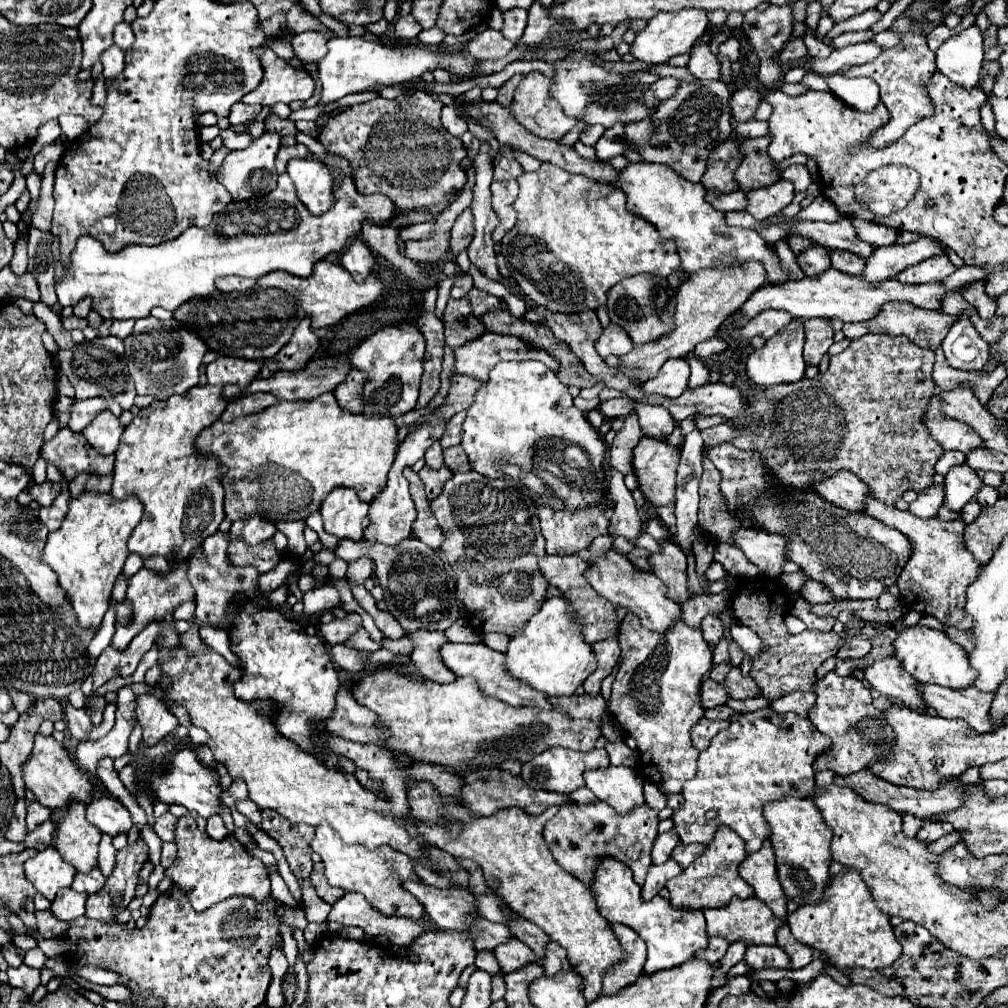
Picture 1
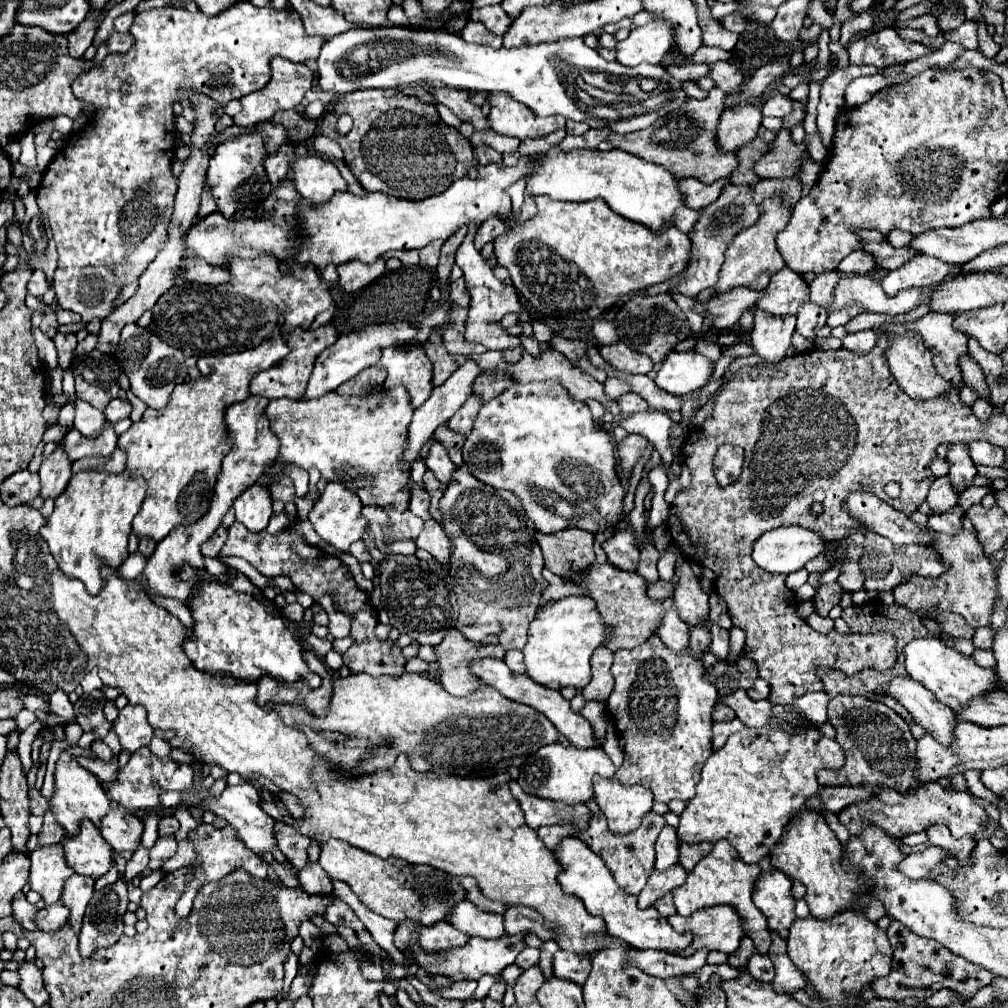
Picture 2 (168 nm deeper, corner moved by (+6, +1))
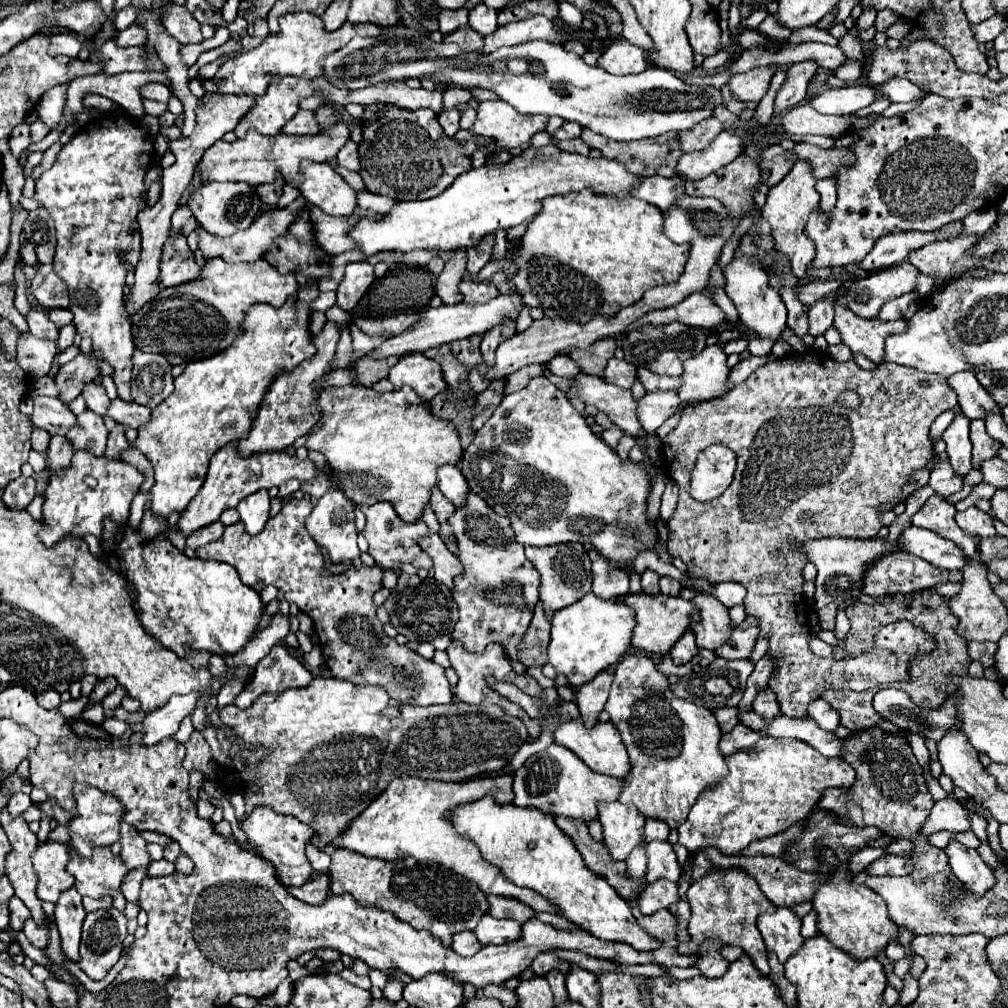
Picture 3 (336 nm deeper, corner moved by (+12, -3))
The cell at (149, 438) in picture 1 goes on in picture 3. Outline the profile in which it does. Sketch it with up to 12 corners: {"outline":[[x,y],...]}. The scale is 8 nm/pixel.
{"outline":[[317,280],[253,304],[227,350],[189,362],[131,444],[151,510],[185,510],[211,456],[249,436],[273,378],[317,352]]}

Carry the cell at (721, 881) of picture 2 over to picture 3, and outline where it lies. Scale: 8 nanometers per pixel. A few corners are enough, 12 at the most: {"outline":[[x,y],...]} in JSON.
{"outline":[[741,870],[693,882],[695,944],[739,946],[763,976],[757,916],[775,906]]}

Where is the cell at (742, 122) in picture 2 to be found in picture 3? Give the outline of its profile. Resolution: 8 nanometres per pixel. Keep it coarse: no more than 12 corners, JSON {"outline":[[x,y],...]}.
{"outline":[[723,130],[701,152],[683,154],[679,178],[701,180],[741,154],[743,140]]}

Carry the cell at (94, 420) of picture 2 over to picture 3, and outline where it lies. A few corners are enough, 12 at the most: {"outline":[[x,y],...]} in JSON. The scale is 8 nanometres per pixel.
{"outline":[[33,398],[31,426],[65,436],[75,414],[59,398]]}

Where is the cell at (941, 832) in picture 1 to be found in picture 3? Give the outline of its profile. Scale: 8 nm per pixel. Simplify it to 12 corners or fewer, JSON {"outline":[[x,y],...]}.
{"outline":[[959,842],[945,848],[953,874],[983,896],[995,876],[977,850]]}

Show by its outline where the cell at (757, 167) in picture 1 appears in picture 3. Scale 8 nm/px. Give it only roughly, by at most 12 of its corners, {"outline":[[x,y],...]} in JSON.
{"outline":[[797,144],[799,160],[809,160],[813,174],[835,178],[855,160],[849,148]]}

